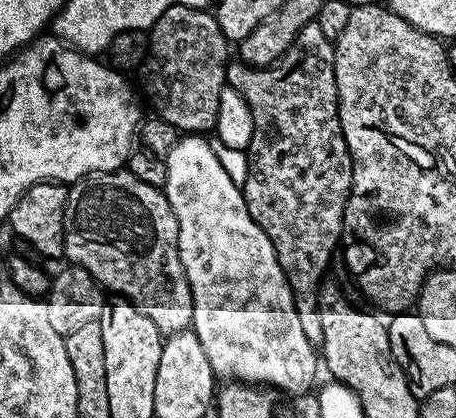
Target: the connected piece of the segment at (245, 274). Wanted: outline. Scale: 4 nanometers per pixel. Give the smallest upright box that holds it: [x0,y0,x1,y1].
[164,134,320,394]

